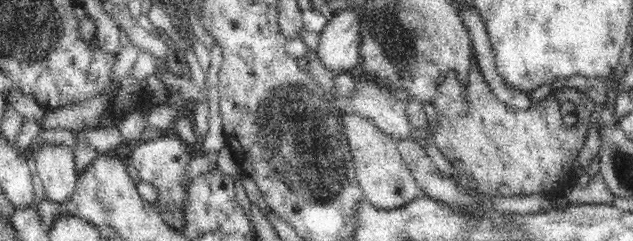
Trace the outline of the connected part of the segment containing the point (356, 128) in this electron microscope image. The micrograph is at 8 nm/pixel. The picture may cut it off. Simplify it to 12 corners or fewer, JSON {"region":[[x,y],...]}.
{"region":[[342,113],[366,201],[394,210],[425,196],[374,122]]}

